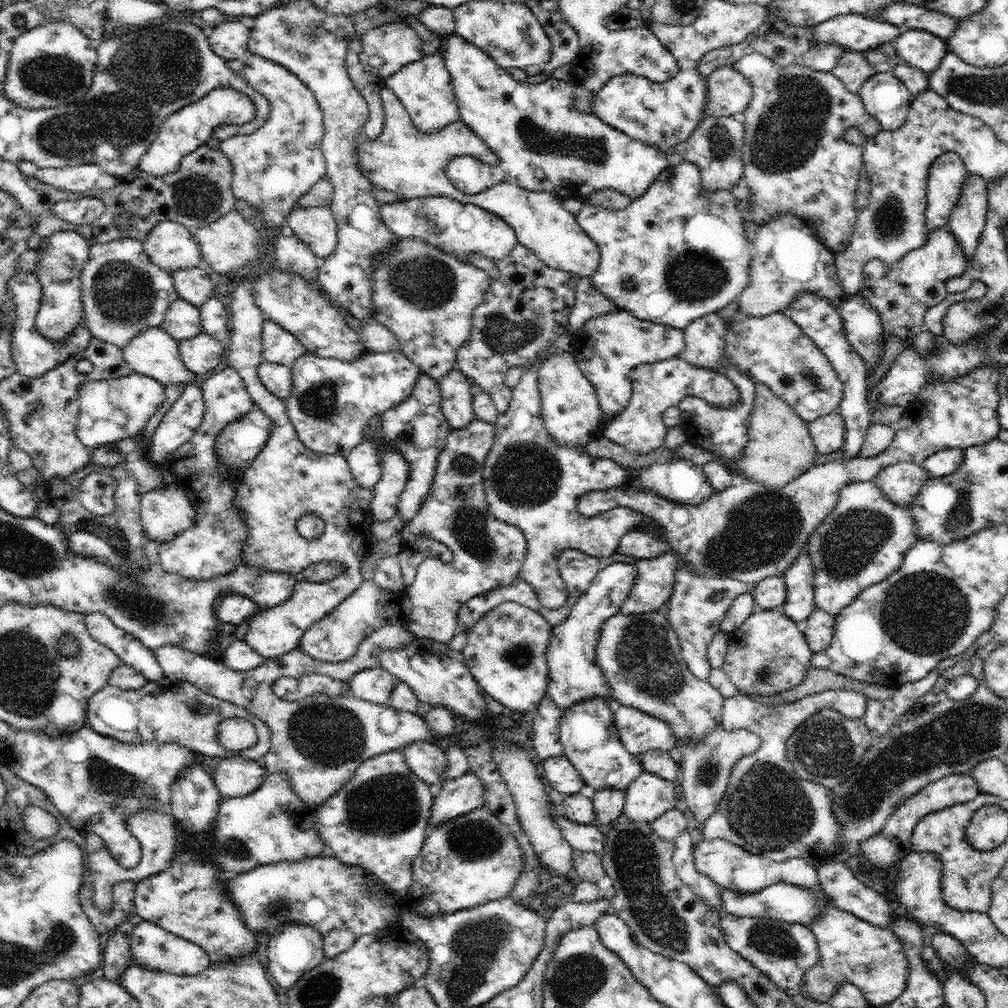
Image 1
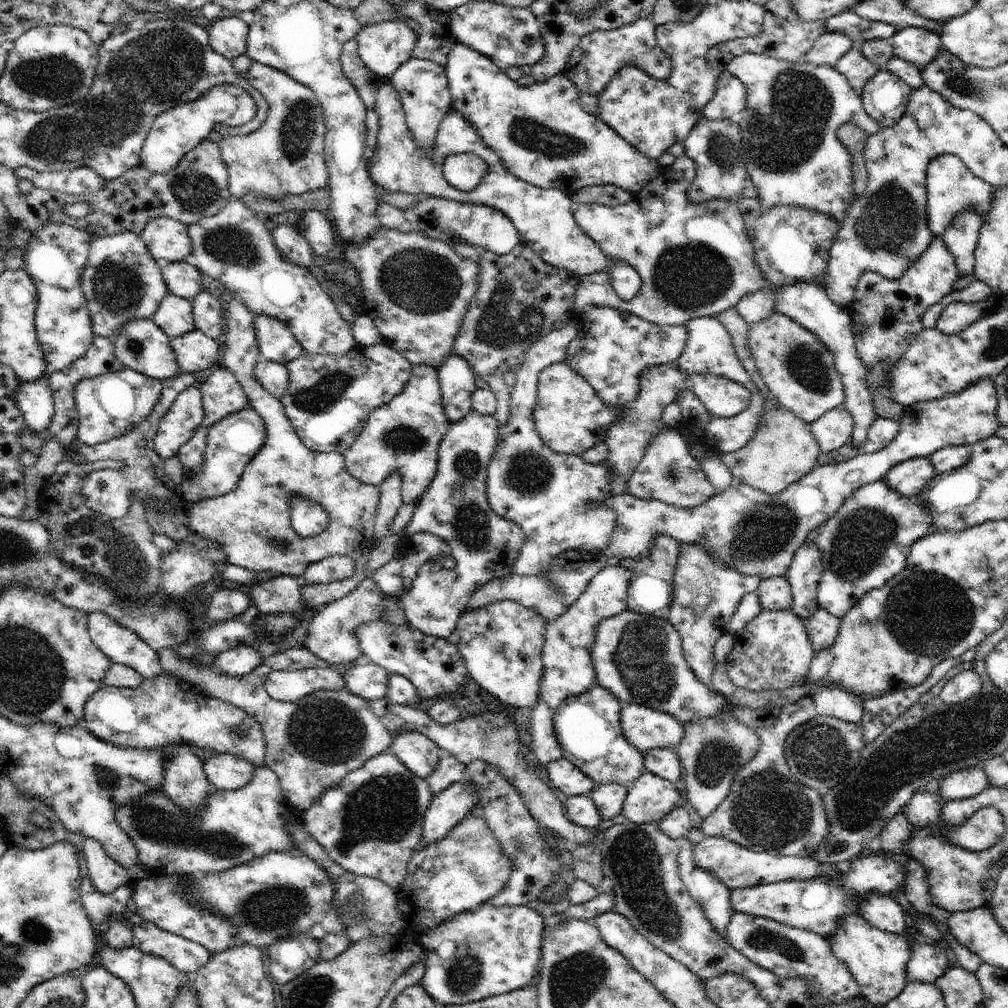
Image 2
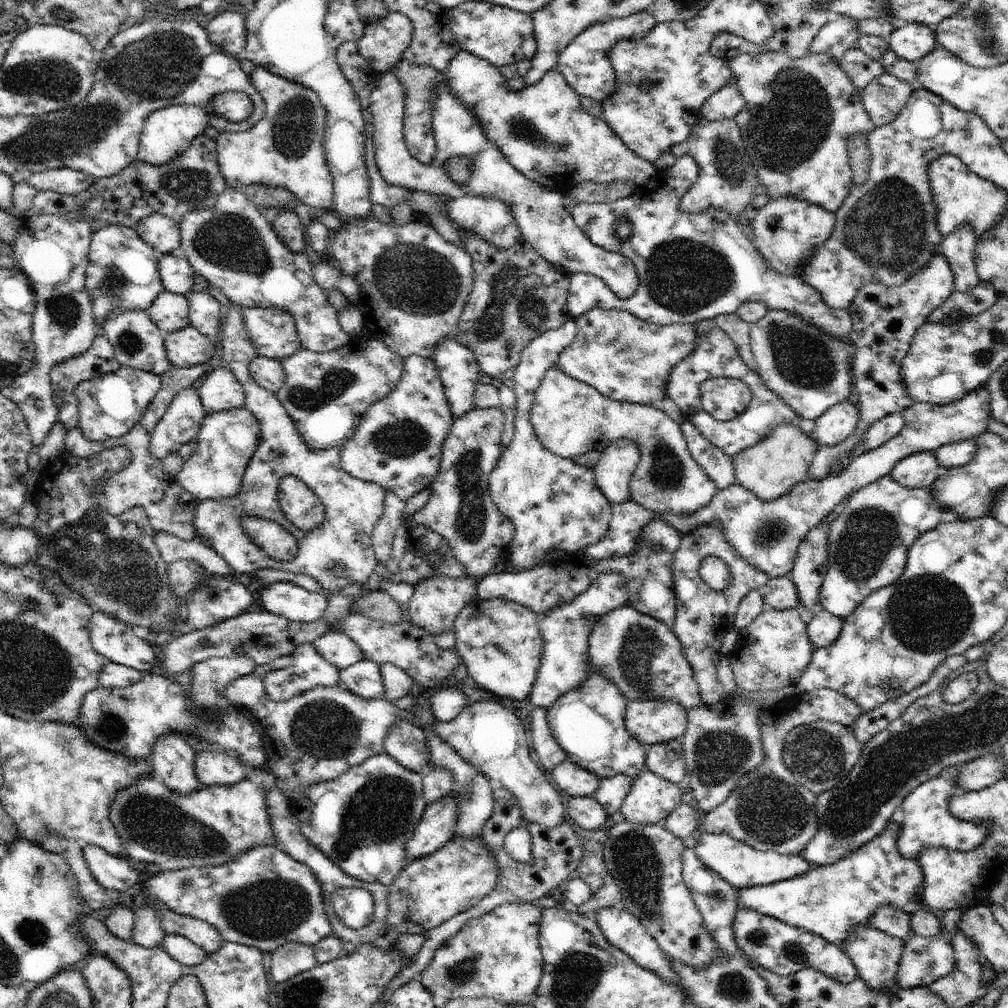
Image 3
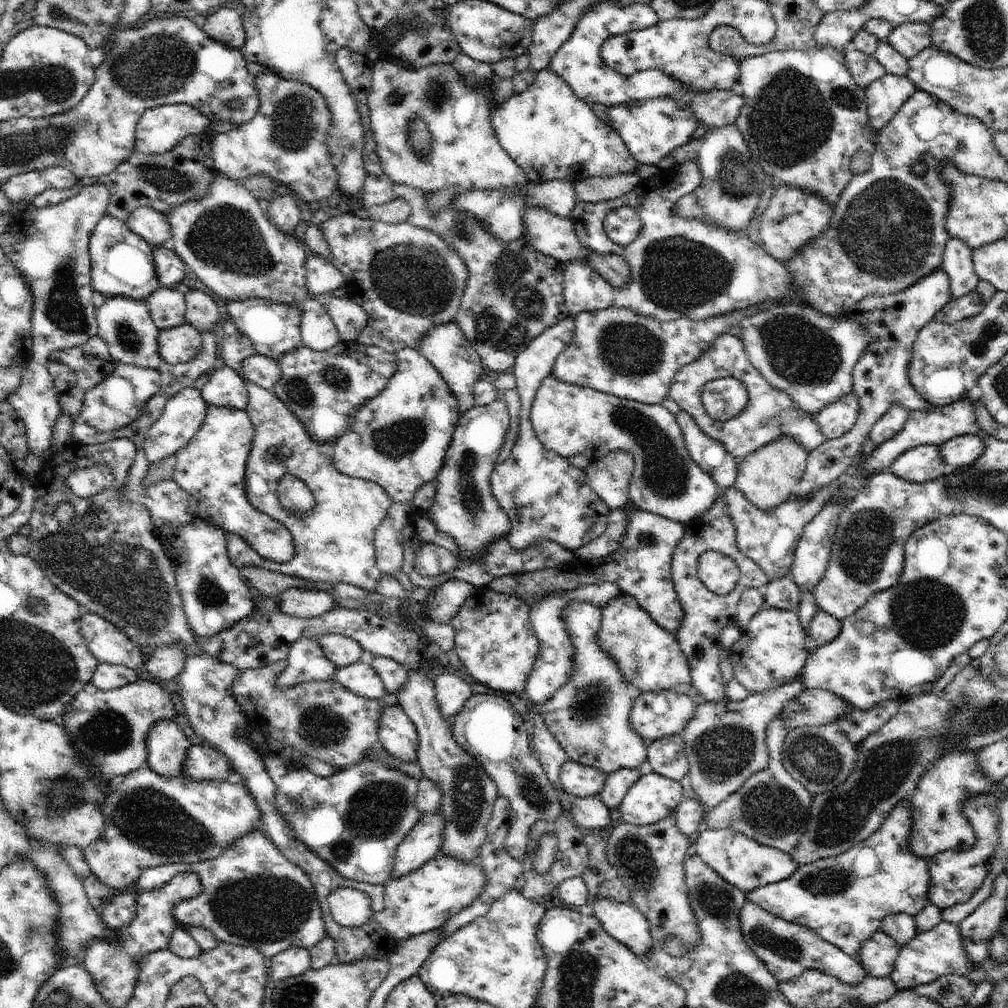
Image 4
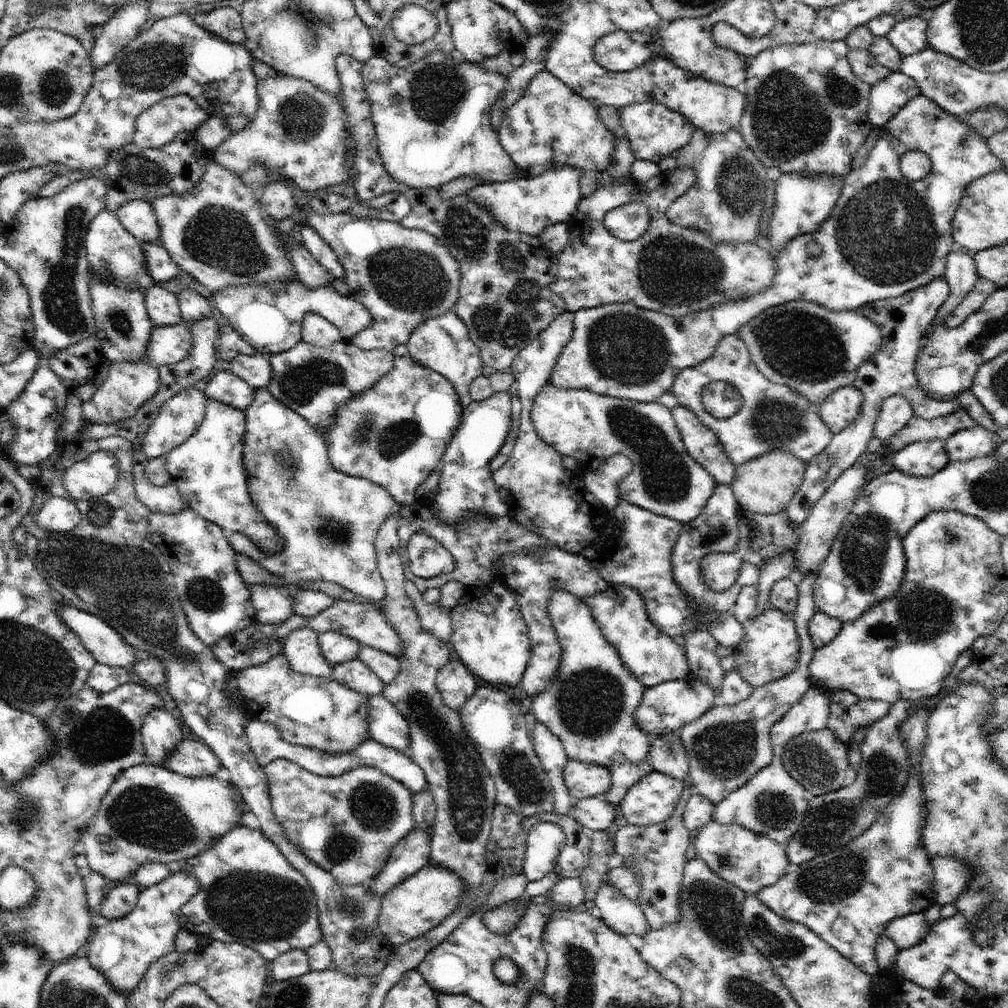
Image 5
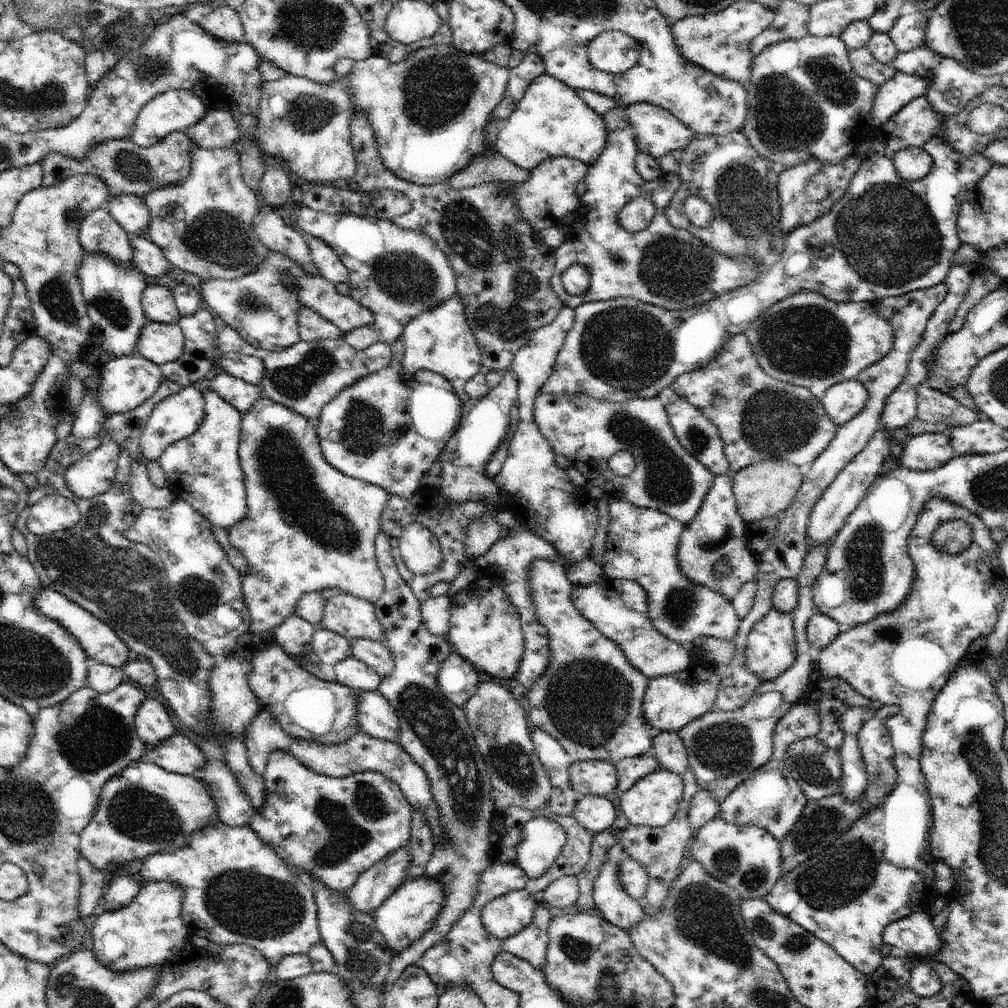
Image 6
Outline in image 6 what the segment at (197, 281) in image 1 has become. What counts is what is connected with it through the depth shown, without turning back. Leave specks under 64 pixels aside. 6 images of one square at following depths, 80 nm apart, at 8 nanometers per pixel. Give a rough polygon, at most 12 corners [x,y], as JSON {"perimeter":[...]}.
{"perimeter":[[146,237],[132,238],[133,263],[152,278],[174,269]]}

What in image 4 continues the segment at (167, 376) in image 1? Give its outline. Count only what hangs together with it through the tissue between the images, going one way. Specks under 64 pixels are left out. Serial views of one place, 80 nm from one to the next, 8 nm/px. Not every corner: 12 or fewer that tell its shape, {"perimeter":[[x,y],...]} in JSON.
{"perimeter":[[146,302],[97,306],[97,335],[114,362],[154,370],[161,330]]}

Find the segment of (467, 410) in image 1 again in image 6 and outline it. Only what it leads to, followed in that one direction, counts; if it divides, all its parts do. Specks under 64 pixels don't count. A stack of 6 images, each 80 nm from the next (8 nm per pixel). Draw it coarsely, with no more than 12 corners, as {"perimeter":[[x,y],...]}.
{"perimeter":[[456,294],[413,318],[401,336],[398,384],[447,378],[458,398],[481,350]]}

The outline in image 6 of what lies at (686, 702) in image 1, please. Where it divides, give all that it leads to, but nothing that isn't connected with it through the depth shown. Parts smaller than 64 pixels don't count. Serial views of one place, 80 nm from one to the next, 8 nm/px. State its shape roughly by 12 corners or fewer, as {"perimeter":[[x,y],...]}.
{"perimeter":[[603,576],[571,599],[649,679],[691,665],[638,583]]}

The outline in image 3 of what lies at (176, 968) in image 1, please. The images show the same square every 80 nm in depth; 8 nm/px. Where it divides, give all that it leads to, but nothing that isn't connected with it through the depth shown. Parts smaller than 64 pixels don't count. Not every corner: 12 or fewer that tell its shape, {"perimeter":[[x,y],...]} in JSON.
{"perimeter":[[166,935],[160,947],[182,966],[195,967],[209,955],[182,935]]}

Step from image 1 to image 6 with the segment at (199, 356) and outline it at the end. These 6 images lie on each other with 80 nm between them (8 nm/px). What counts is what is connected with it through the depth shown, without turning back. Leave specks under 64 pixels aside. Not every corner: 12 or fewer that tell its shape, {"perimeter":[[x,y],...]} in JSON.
{"perimeter":[[149,322],[136,353],[158,366],[183,355],[178,323]]}

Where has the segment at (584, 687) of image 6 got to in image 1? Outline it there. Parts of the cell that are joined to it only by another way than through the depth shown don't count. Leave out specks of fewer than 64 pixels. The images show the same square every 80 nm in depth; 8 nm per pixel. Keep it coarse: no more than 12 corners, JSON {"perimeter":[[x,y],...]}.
{"perimeter":[[616,702],[566,709],[563,754],[596,793],[644,771],[620,742]]}

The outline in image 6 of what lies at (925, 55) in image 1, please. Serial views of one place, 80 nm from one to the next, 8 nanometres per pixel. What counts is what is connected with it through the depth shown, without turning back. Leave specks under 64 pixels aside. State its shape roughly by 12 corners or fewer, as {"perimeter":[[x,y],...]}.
{"perimeter":[[920,11],[894,23],[888,36],[899,53],[925,45]]}

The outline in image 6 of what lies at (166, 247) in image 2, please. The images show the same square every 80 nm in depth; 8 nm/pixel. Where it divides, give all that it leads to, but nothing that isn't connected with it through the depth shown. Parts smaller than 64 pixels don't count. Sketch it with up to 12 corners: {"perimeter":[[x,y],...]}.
{"perimeter":[[122,193],[105,207],[131,238],[148,234],[142,198]]}

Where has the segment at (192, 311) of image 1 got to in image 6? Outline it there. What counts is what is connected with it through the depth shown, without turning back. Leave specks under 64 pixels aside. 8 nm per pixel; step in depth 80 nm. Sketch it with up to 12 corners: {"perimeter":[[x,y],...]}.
{"perimeter":[[147,285],[142,306],[152,323],[177,323],[169,287]]}

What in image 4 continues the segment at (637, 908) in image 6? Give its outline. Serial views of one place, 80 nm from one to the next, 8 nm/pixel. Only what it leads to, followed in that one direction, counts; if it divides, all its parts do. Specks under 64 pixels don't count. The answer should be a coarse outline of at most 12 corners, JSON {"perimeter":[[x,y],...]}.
{"perimeter":[[603,898],[592,914],[612,938],[645,959],[654,942],[632,904]]}

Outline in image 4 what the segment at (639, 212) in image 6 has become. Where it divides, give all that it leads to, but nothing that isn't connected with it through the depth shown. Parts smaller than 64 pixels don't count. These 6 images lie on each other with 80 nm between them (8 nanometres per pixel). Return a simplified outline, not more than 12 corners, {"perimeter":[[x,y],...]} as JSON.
{"perimeter":[[622,206],[604,219],[616,244],[628,246],[642,223],[635,208]]}

